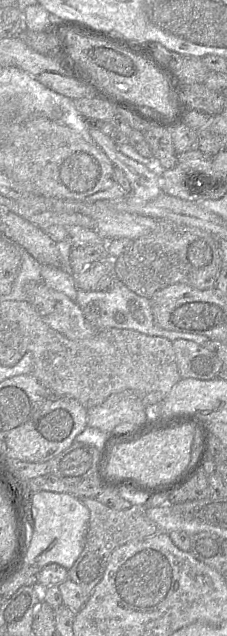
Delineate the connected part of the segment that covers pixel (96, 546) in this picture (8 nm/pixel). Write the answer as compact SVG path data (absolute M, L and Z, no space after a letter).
M80 498L90 511L89 528L85 546L78 559L68 570L68 578L78 584L88 599L100 582L112 552L131 541L141 541L159 532L158 525L146 515L144 505L132 505L128 509L115 510L100 503L96 498Z

